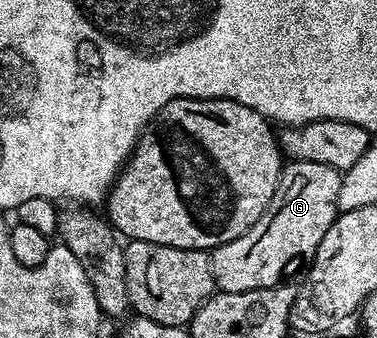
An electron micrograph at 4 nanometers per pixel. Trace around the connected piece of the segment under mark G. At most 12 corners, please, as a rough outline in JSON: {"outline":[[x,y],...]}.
{"outline":[[287,162],[260,221],[209,252],[228,293],[297,284],[343,172]]}

